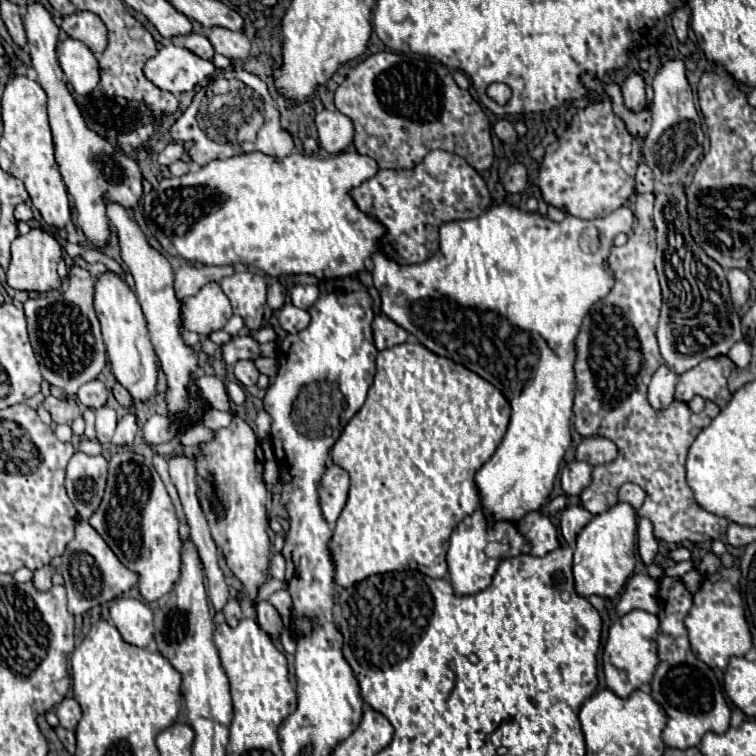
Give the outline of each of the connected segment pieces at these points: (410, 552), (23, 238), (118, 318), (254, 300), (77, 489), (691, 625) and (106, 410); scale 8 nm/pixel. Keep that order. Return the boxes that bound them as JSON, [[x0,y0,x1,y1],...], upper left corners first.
[[331,343,511,587],[7,229,61,293],[95,271,157,403],[219,271,269,335],[67,451,107,521],[685,567,753,669],[95,405,117,443]]

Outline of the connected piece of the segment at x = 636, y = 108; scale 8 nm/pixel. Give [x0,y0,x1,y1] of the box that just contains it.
[623,75,645,113]

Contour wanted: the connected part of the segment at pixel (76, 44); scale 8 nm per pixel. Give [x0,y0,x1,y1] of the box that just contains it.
[57,39,101,95]

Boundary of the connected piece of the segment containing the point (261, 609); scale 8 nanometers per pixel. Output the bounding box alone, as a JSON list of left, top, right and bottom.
[257,601,283,635]

